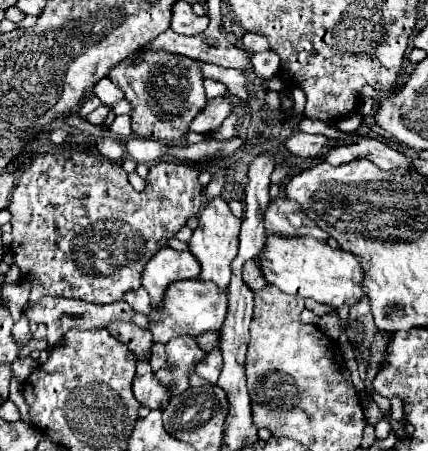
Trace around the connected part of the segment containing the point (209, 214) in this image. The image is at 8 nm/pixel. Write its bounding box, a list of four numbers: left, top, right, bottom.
[189,196,241,290]

